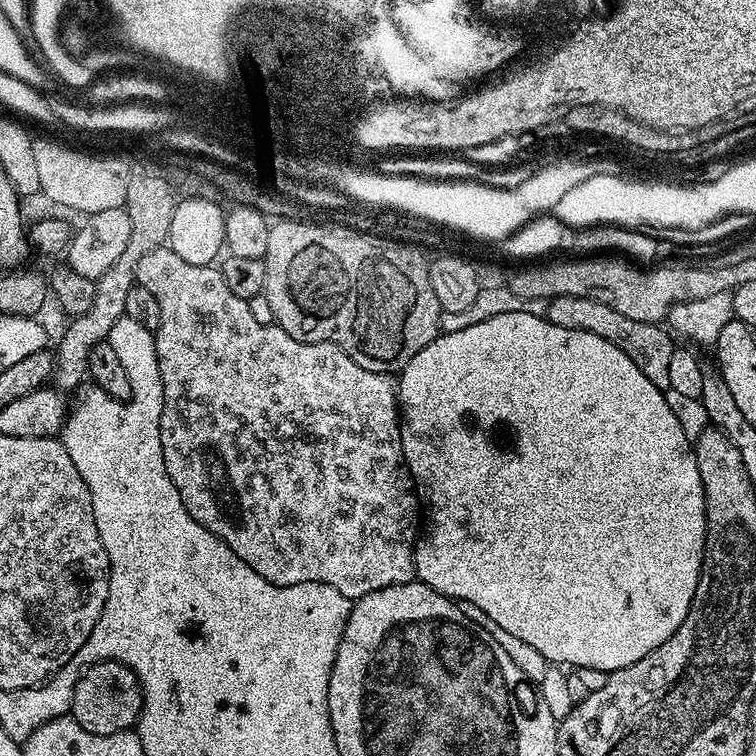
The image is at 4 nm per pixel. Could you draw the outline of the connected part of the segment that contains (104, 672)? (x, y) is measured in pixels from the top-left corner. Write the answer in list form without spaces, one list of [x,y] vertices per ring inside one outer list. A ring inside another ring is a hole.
[[[101,660],[99,664],[89,664],[81,671],[70,698],[70,715],[90,734],[118,734],[135,729],[136,719],[144,705],[144,690],[136,673],[117,660]]]

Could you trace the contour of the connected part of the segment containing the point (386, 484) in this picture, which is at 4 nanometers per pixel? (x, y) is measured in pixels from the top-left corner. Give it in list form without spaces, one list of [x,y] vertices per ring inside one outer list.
[[[167,246],[150,250],[150,254],[136,261],[136,282],[158,298],[158,307],[162,309],[162,322],[154,333],[164,395],[160,419],[162,458],[166,462],[170,482],[174,482],[186,510],[190,510],[193,518],[219,540],[226,542],[226,546],[234,550],[234,554],[238,554],[238,558],[242,558],[250,570],[277,586],[318,582],[334,586],[334,590],[341,592],[347,600],[355,602],[386,586],[408,584],[416,579],[414,554],[418,529],[422,524],[422,505],[416,495],[416,483],[412,481],[402,454],[402,417],[398,407],[398,388],[393,377],[386,372],[358,366],[350,354],[333,344],[302,342],[298,338],[290,338],[290,334],[286,334],[286,330],[282,330],[277,323],[262,325],[251,314],[248,301],[238,298],[238,294],[226,286],[226,278],[219,267],[207,264],[194,266],[178,258],[178,254]]]

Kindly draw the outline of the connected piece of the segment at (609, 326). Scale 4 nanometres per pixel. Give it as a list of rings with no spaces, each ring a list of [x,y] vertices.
[[[559,296],[549,300],[546,318],[554,326],[562,326],[566,330],[582,330],[590,334],[598,334],[598,338],[606,338],[606,342],[618,346],[618,350],[622,350],[622,354],[626,354],[626,358],[630,358],[630,362],[634,362],[634,366],[638,366],[638,370],[642,370],[642,374],[646,374],[646,378],[650,378],[654,386],[663,389],[667,385],[668,363],[674,341],[668,337],[664,326],[650,322],[634,322],[634,318],[626,318],[626,314],[618,314],[618,310],[606,306],[606,302],[573,296]]]

